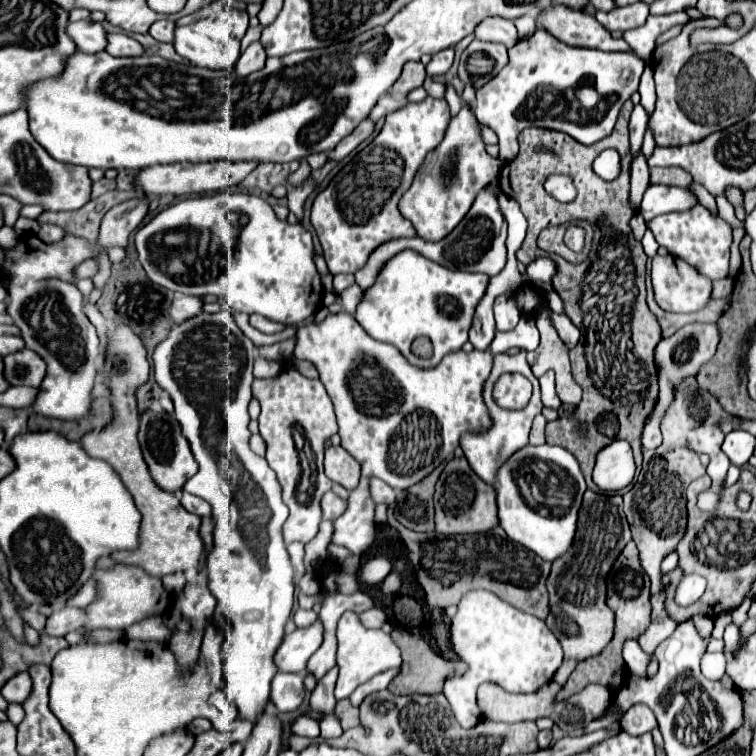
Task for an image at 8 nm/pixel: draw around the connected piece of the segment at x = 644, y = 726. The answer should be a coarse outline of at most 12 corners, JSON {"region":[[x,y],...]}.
{"region":[[639,703],[627,710],[620,726],[639,736],[658,724],[652,710]]}

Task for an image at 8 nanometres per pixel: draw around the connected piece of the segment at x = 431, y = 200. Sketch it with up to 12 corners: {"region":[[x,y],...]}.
{"region":[[462,104],[400,214],[440,242],[504,162]]}

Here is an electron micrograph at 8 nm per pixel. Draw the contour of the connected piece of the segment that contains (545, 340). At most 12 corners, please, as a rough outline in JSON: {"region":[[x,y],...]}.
{"region":[[546,316],[538,318],[540,346],[528,351],[539,378],[548,368],[572,376],[568,348]]}

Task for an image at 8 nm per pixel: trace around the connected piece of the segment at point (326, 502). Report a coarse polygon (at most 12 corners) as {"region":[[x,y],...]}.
{"region":[[334,492],[320,500],[322,520],[336,520],[346,510],[346,502]]}

